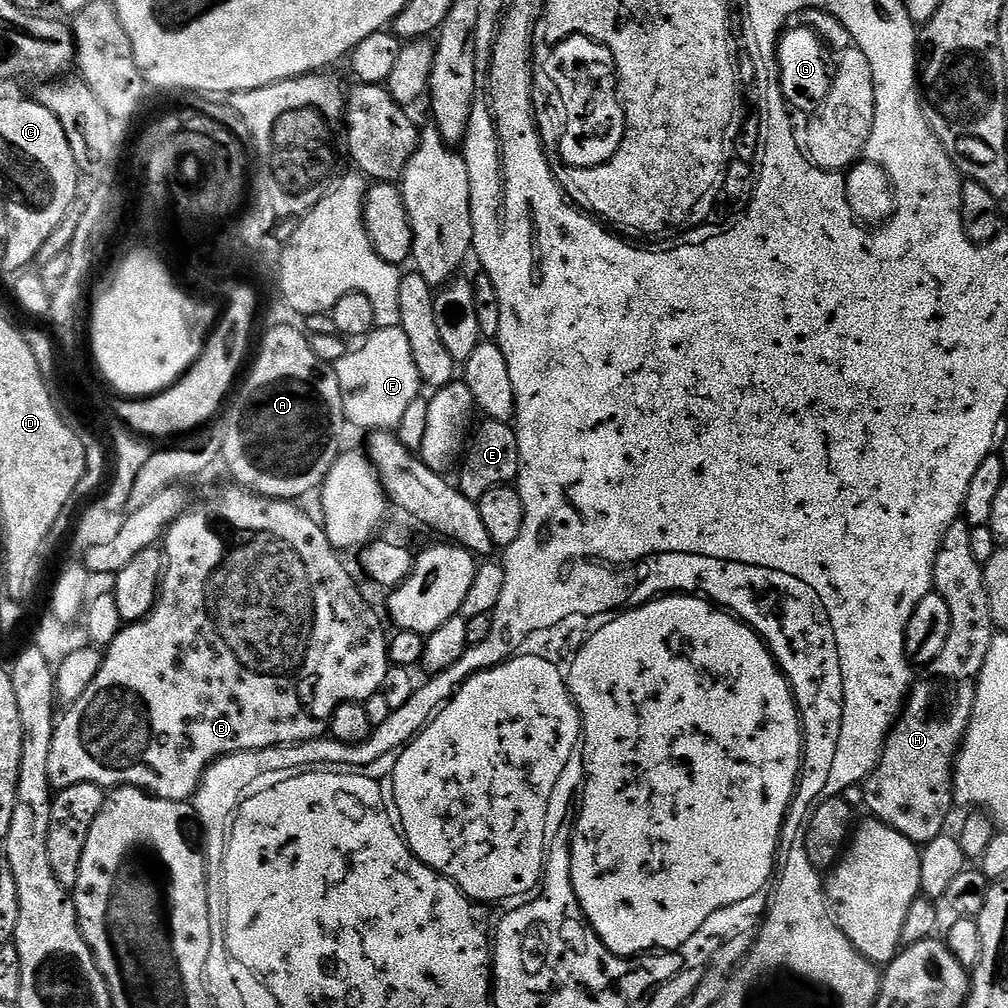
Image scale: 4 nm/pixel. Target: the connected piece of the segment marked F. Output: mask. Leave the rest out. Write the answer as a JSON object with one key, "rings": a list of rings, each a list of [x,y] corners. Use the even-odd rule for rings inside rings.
{"rings":[[[400,326],[384,327],[373,329],[361,341],[361,344],[360,348],[356,349],[355,347],[332,366],[335,370],[335,377],[338,378],[339,390],[342,391],[345,423],[364,428],[366,432],[395,431],[399,429],[407,407],[422,394],[424,388],[422,376],[418,372],[418,367],[416,367],[410,350],[410,340]]]}

